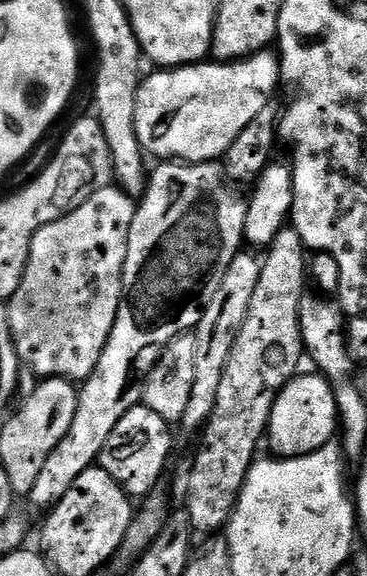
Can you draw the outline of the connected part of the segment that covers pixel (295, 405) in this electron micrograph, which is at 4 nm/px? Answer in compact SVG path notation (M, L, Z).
M317 372L312 373L298 373L277 394L267 431L267 442L273 445L274 455L297 458L300 454L315 452L331 441L332 434L329 433L338 429L339 419L333 387L329 385L328 378Z

